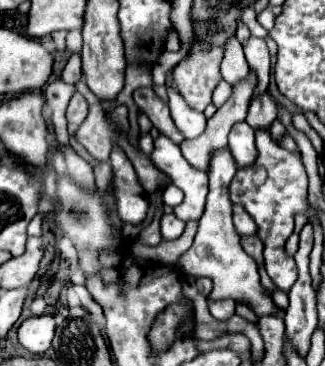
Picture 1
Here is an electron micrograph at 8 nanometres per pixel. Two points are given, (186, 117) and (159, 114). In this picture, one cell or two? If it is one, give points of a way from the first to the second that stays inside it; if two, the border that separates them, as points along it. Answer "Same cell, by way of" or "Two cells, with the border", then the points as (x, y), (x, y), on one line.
Two cells, with the border (168, 104), (170, 108), (170, 115), (173, 119), (173, 122), (179, 127), (179, 130), (182, 131), (183, 136), (186, 139)

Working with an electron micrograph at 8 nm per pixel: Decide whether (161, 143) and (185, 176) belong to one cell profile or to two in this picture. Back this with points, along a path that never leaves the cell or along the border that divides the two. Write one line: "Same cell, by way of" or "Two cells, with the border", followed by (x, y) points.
Same cell, by way of (174, 159)

